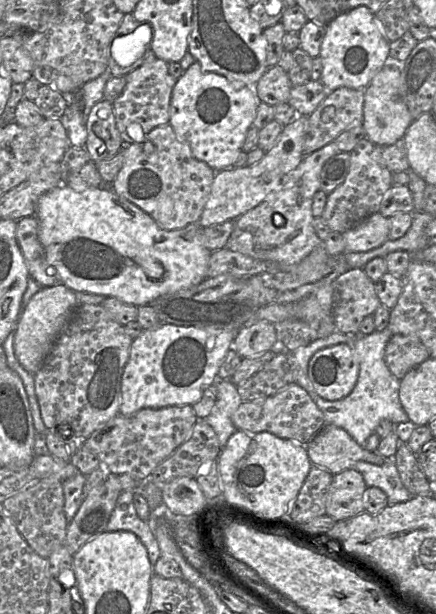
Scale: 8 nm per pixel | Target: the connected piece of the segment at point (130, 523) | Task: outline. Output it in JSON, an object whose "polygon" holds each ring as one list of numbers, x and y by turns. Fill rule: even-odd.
{"polygon":[[121,491,110,515,105,531,126,530,133,532,147,549,149,561,155,565,160,554,158,542,152,532,150,521,140,519,136,513,133,498,136,491]]}

